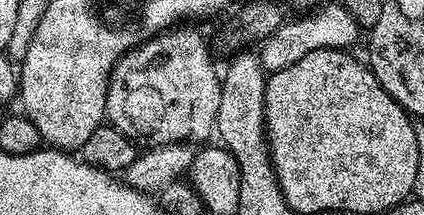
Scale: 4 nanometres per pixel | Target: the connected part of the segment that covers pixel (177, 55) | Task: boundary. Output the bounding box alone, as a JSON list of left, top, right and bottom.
[106,27,222,146]

